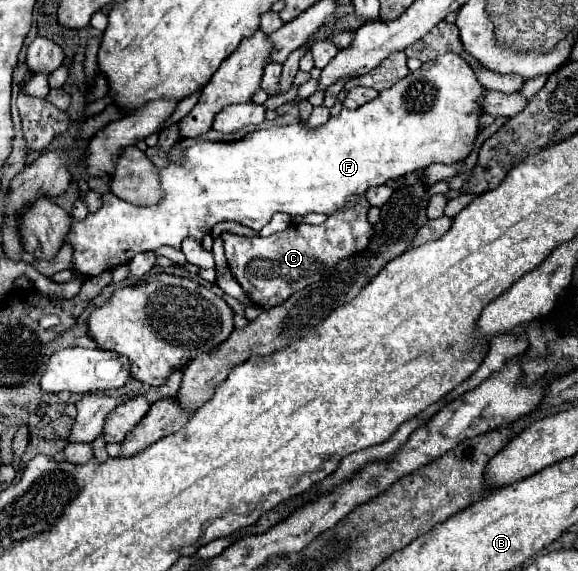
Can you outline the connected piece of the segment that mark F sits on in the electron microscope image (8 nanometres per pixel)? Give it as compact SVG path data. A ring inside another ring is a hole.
M443 54L425 62L417 72L409 72L391 88L379 92L375 100L357 110L343 108L339 116L329 118L323 128L309 130L305 122L291 126L267 128L251 132L239 142L199 142L187 150L183 164L169 164L159 170L165 198L155 208L129 204L115 194L103 196L103 206L95 214L87 214L83 222L73 222L67 240L73 246L73 270L83 276L97 276L103 270L113 270L129 264L135 254L155 250L159 246L181 248L183 238L203 240L205 232L221 220L233 220L253 230L261 230L275 212L305 216L321 212L325 216L351 206L357 196L365 196L371 186L381 186L387 180L409 172L425 170L433 162L455 164L465 160L479 134L479 118L483 108L479 100L485 88L479 84L473 68L457 54Z

